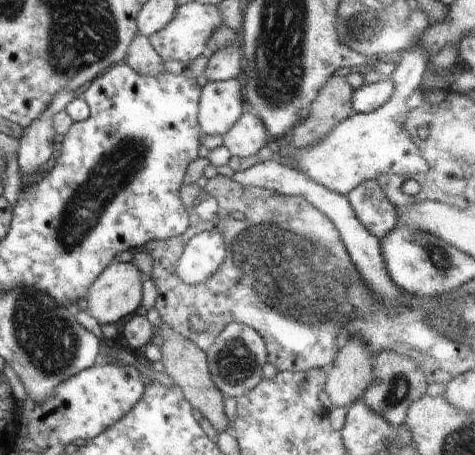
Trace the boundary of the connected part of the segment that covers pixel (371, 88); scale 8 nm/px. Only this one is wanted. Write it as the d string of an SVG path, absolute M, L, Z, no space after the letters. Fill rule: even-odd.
M386 76L386 80L363 84L352 94L352 108L356 113L368 113L382 106L395 91L394 79Z

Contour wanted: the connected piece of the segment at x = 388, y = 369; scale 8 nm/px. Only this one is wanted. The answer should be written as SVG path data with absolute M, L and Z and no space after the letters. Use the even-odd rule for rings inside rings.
M392 351L379 352L375 356L373 372L375 379L364 391L364 400L396 429L405 423L410 404L426 395L428 384L425 374L410 357Z

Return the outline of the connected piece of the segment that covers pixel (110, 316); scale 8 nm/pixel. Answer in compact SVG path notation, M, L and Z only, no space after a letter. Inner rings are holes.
M110 263L106 270L97 277L85 299L90 308L88 314L96 318L99 324L116 323L122 318L126 319L134 315L134 312L141 306L142 284L145 279L146 276L140 272L134 263Z

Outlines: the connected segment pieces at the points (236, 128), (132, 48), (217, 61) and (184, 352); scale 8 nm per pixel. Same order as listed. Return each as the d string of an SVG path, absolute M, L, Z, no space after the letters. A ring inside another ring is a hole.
M246 111L223 135L223 141L223 146L230 151L231 156L248 158L270 144L271 137L264 123L256 115Z
M136 34L136 38L130 43L124 62L141 75L156 76L168 72L164 69L165 62L149 38L140 34Z
M242 42L209 55L205 76L209 81L236 79L243 66Z
M164 322L157 332L162 337L162 346L160 346L161 362L164 365L165 373L181 388L183 395L191 406L196 407L196 410L200 410L206 420L217 431L227 430L229 420L226 417L226 413L224 413L226 396L218 390L218 387L212 380L208 368L207 353Z

